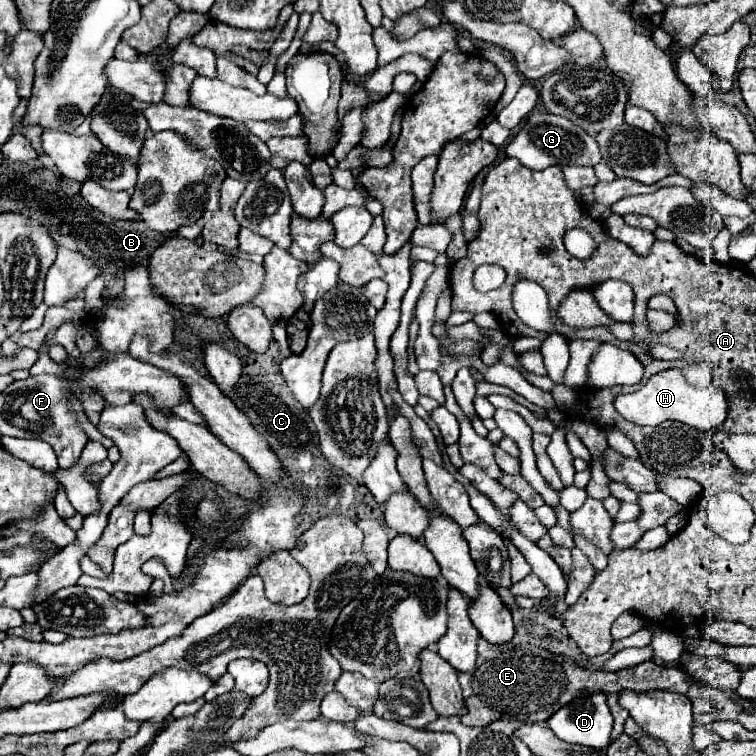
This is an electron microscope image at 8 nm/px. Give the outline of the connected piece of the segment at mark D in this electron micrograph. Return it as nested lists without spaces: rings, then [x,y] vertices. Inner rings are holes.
[[[606,694],[582,696],[558,710],[548,720],[550,730],[568,744],[582,744],[594,750],[610,746],[612,714],[606,706]]]

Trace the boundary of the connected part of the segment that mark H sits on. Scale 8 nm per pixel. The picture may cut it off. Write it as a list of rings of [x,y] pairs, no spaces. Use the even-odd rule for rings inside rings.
[[[666,370],[666,372],[654,374],[638,392],[616,396],[614,406],[628,422],[634,422],[638,426],[658,426],[666,420],[676,420],[676,422],[700,428],[704,432],[716,430],[726,420],[726,414],[728,414],[724,392],[712,386],[708,388],[690,386],[682,370]]]

